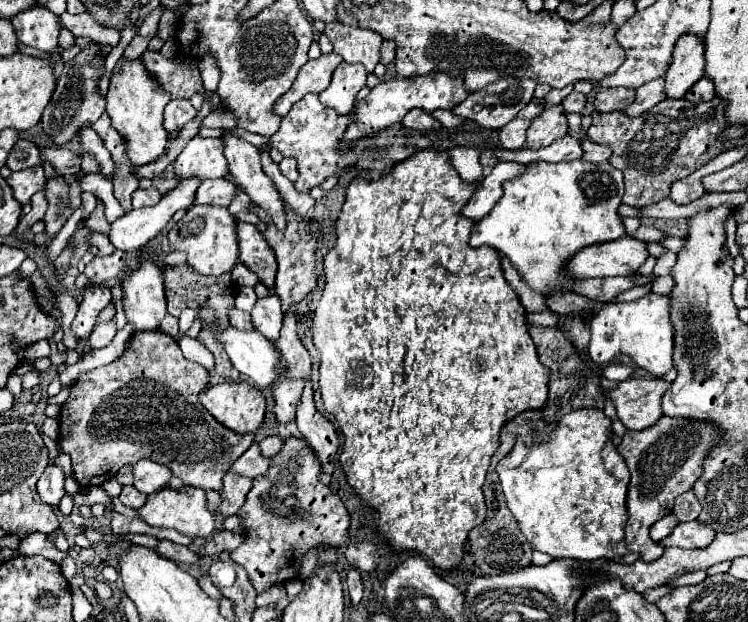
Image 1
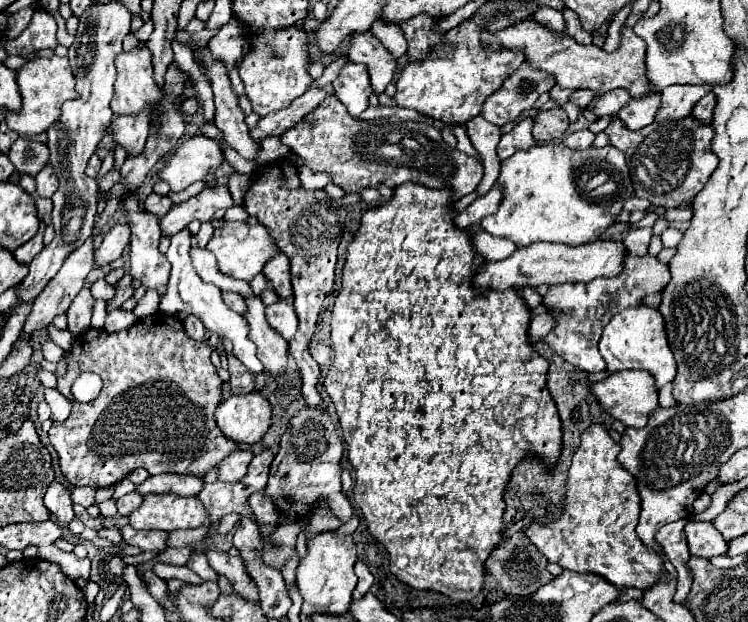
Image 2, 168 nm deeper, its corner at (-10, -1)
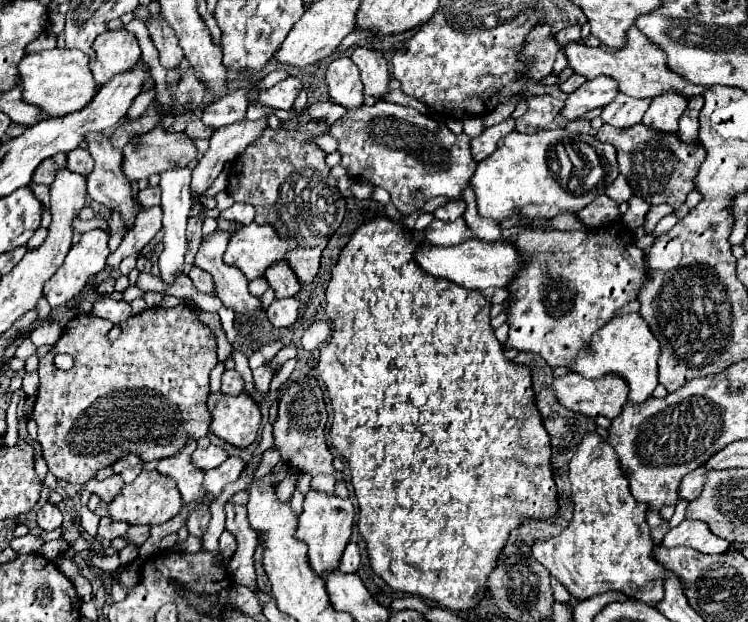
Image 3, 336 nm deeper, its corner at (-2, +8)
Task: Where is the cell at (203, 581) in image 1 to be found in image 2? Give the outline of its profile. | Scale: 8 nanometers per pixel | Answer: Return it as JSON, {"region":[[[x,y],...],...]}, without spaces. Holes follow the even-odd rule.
{"region":[[[197,552],[197,554],[193,554],[191,558],[189,558],[189,562],[187,562],[187,566],[195,572],[195,574],[199,574],[203,580],[211,580],[211,582],[217,582],[217,578],[219,578],[219,574],[209,566],[209,562],[207,562],[207,558],[205,558],[205,554],[201,554],[201,552]]]}

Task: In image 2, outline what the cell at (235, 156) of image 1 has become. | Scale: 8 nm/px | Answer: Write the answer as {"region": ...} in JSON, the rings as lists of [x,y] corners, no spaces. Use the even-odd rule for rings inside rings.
{"region":[[[195,48],[195,56],[201,58],[201,62],[207,66],[207,72],[211,76],[211,88],[215,94],[215,126],[223,132],[223,140],[237,150],[243,158],[255,162],[261,146],[251,138],[249,128],[245,124],[245,114],[237,104],[237,96],[231,90],[227,70],[223,62],[215,60],[209,50]]]}

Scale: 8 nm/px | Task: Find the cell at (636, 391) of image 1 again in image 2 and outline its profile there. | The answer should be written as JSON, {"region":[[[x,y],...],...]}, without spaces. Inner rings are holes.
{"region":[[[621,370],[619,374],[611,374],[607,380],[597,382],[591,392],[615,420],[621,420],[631,428],[647,426],[649,416],[659,408],[659,390],[655,386],[655,378],[645,370]]]}

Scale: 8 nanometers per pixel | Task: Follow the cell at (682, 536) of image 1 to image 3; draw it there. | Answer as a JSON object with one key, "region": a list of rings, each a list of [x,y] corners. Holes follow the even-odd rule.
{"region":[[[685,519],[681,525],[673,527],[661,541],[663,547],[691,547],[701,553],[723,553],[729,549],[729,543],[721,537],[715,537],[703,521]]]}

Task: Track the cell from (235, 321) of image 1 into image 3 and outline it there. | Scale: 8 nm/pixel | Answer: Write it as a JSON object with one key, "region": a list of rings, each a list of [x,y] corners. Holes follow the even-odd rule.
{"region":[[[191,267],[191,271],[189,271],[189,279],[193,281],[193,285],[197,287],[197,291],[201,291],[201,293],[213,293],[215,291],[215,287],[213,287],[213,279],[211,279],[211,275],[209,273],[205,273],[203,269],[199,269],[199,267]]]}

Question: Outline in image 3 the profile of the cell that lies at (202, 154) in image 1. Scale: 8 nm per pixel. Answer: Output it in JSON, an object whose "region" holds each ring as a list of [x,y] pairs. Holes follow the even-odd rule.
{"region":[[[157,127],[151,133],[141,135],[137,145],[127,143],[123,147],[123,165],[121,165],[121,169],[123,169],[125,177],[127,177],[127,181],[135,183],[135,181],[147,179],[153,173],[161,173],[161,171],[173,169],[175,165],[183,167],[189,161],[193,161],[195,155],[197,155],[197,149],[195,149],[191,137],[187,137],[185,133],[165,133],[161,127]]]}

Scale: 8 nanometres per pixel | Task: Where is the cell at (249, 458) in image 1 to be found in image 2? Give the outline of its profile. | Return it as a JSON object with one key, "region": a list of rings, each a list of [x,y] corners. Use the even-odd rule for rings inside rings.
{"region":[[[239,450],[229,454],[221,464],[219,464],[219,480],[221,482],[239,482],[239,478],[243,478],[243,474],[247,474],[247,466],[251,464],[251,458],[255,454],[249,450]]]}

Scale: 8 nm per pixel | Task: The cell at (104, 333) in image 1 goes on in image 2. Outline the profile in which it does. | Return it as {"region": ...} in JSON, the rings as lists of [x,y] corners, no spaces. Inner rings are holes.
{"region":[[[113,310],[107,314],[107,320],[105,320],[105,330],[109,332],[119,332],[119,330],[127,330],[127,326],[133,326],[137,320],[137,316],[129,310]]]}

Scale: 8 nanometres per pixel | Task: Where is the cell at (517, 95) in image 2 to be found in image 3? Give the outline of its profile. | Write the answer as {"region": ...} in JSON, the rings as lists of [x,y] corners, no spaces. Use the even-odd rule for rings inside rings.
{"region":[[[537,25],[527,37],[523,57],[529,59],[529,77],[541,81],[553,71],[553,61],[559,51],[557,41],[551,37],[549,25]]]}

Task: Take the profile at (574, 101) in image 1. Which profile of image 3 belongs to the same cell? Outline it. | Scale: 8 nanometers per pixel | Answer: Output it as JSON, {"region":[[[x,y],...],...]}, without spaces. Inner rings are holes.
{"region":[[[573,73],[573,75],[571,75],[567,81],[563,81],[559,87],[561,87],[561,91],[563,91],[563,93],[573,93],[573,91],[575,91],[579,85],[583,85],[585,81],[587,81],[587,79],[585,79],[583,75]]]}

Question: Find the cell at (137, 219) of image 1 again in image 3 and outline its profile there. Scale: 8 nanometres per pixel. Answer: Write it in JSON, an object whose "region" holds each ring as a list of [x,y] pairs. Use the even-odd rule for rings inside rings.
{"region":[[[93,229],[89,233],[83,233],[79,243],[69,249],[65,263],[43,287],[43,297],[53,309],[63,305],[63,301],[75,297],[85,287],[89,275],[103,271],[105,259],[109,255],[107,241],[109,235],[105,231]]]}

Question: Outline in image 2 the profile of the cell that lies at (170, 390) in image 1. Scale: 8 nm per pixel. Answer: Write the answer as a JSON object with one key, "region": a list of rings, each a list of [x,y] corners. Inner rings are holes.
{"region":[[[157,312],[137,320],[131,328],[113,334],[89,328],[75,338],[73,350],[67,352],[67,356],[69,368],[67,374],[57,380],[57,390],[73,404],[73,410],[65,422],[51,426],[49,440],[59,454],[61,472],[71,486],[91,486],[95,490],[107,488],[121,482],[139,466],[149,474],[175,472],[203,478],[211,468],[217,468],[227,454],[239,450],[215,422],[215,408],[222,401],[223,382],[209,358],[211,348],[205,342],[193,342],[175,316]],[[83,372],[95,372],[103,380],[101,394],[91,402],[77,402],[71,394],[75,378]]]}

